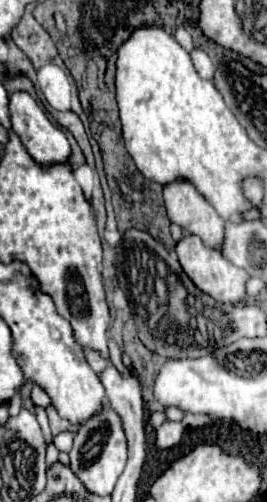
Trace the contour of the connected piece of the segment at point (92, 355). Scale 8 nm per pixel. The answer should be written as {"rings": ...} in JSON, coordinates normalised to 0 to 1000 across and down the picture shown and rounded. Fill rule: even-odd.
{"rings":[[[322,693],[315,705],[322,705],[322,717],[330,717],[330,725],[345,729],[352,741],[375,745],[382,733],[397,733],[397,717],[382,717],[382,709],[367,709],[367,701],[352,701],[345,693]]]}

